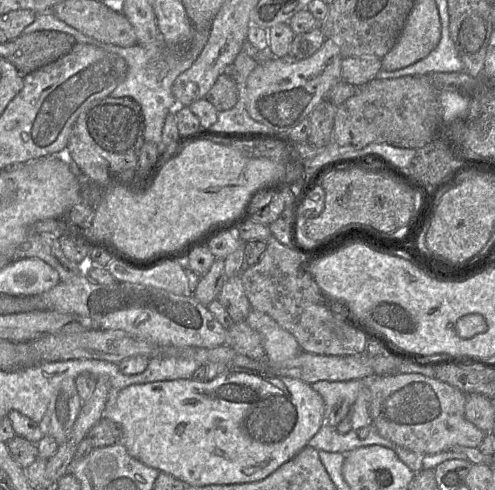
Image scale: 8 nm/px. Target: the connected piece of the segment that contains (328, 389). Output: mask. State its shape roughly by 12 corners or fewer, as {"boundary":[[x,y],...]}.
{"boundary":[[374,376],[347,381],[317,381],[311,387],[326,415],[336,402],[352,406]]}

